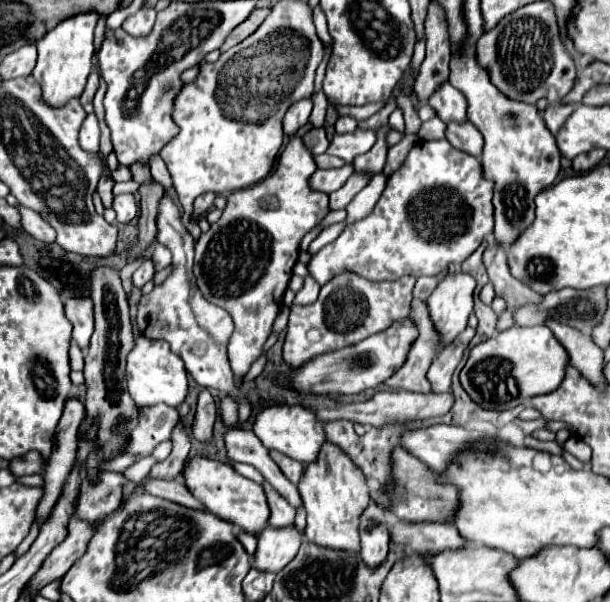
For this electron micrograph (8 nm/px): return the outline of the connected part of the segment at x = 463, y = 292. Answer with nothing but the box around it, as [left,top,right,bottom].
[428,274,476,348]

